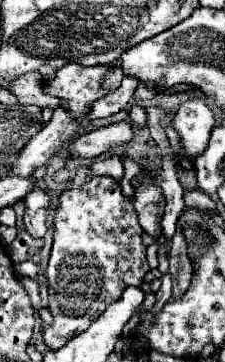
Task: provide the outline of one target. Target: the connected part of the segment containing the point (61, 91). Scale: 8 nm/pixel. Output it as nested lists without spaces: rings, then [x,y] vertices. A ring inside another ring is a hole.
[[[67,64],[57,70],[55,80],[45,84],[45,92],[65,100],[65,108],[75,116],[87,112],[91,104],[101,98],[101,78],[107,72],[107,66],[81,66]]]

